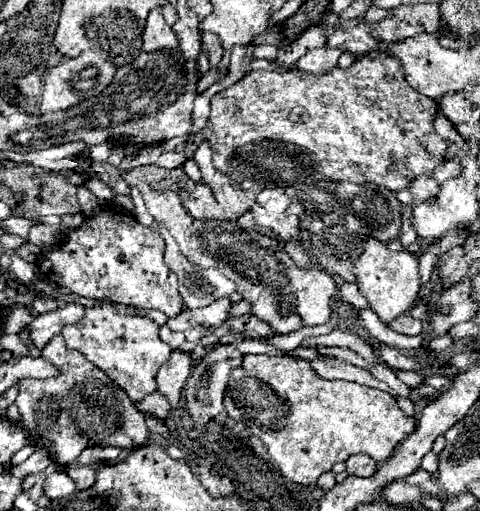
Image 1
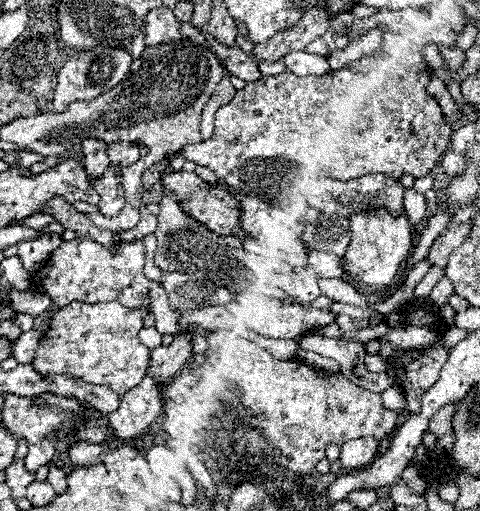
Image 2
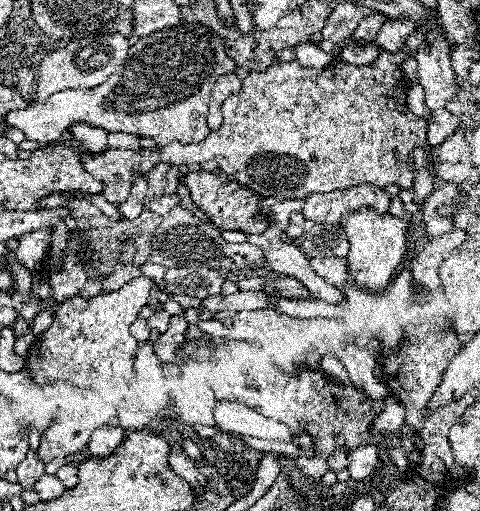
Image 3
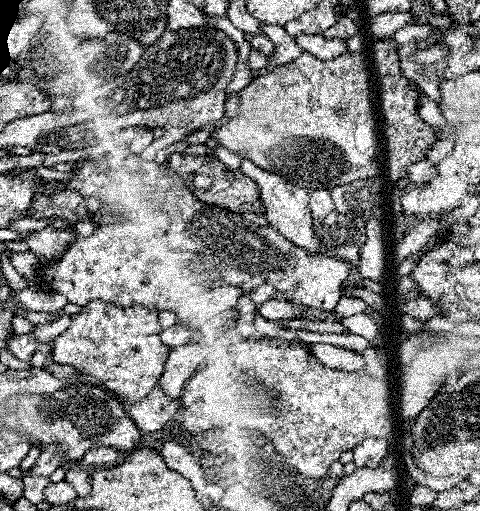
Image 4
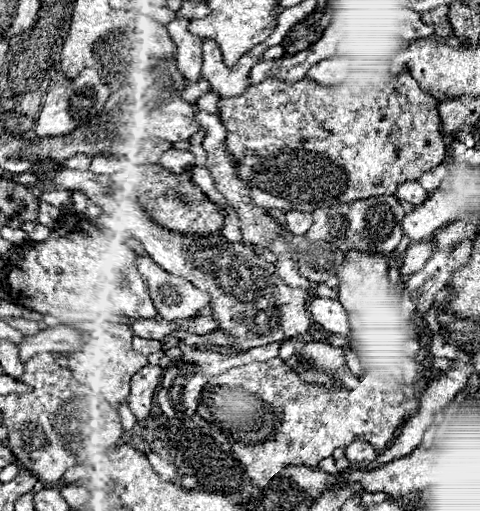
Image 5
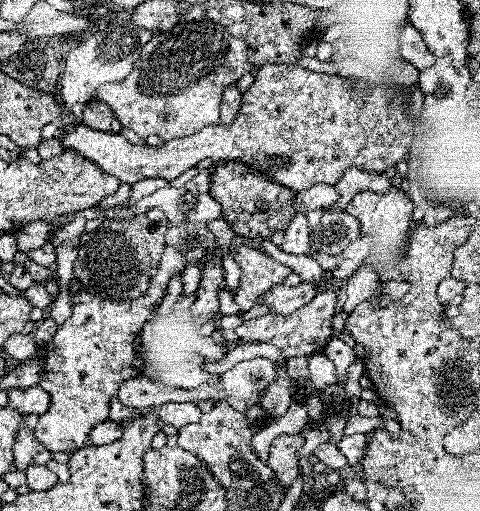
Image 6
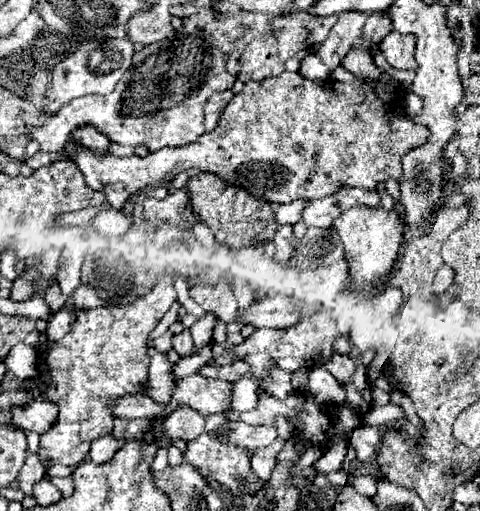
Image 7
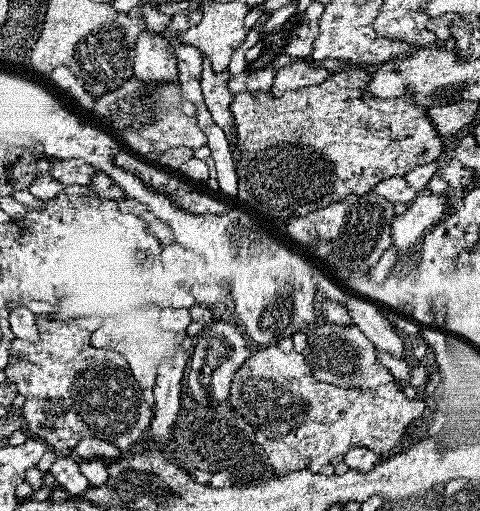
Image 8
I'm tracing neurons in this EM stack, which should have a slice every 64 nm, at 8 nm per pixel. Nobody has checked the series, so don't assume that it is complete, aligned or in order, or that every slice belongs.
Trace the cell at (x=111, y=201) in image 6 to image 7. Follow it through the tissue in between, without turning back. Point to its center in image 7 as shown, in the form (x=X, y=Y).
(x=84, y=217)

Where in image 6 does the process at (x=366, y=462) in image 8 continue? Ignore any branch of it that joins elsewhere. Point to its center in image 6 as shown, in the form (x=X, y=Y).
(x=353, y=446)

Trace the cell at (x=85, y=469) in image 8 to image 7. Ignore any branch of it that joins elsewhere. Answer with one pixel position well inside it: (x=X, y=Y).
(x=64, y=484)

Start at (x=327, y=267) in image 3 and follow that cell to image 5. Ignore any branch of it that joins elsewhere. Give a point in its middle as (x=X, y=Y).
(x=249, y=299)

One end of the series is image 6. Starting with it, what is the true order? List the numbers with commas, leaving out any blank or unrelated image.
6, 7, 3, 2, 4, 1, 5, 8

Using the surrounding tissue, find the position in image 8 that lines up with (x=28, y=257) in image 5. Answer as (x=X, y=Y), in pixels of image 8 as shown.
(x=28, y=234)

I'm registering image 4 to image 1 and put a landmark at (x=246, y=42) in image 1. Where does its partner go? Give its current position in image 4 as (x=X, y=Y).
(x=283, y=27)

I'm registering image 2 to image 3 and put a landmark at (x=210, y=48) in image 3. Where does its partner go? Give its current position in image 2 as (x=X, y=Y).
(x=208, y=59)

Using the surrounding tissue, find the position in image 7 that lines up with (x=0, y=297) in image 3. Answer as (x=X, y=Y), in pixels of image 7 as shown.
(x=12, y=306)

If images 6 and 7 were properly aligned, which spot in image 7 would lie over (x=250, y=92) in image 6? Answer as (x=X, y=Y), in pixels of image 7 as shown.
(x=239, y=103)

